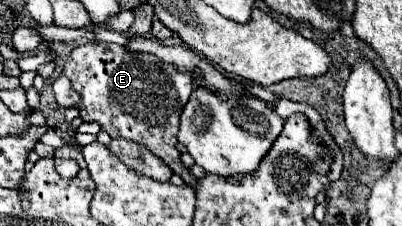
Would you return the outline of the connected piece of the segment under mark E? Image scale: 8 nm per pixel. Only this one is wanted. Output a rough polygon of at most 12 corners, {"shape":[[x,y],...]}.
{"shape":[[116,43],[62,73],[82,121],[140,143],[194,187],[176,149],[192,75]]}

